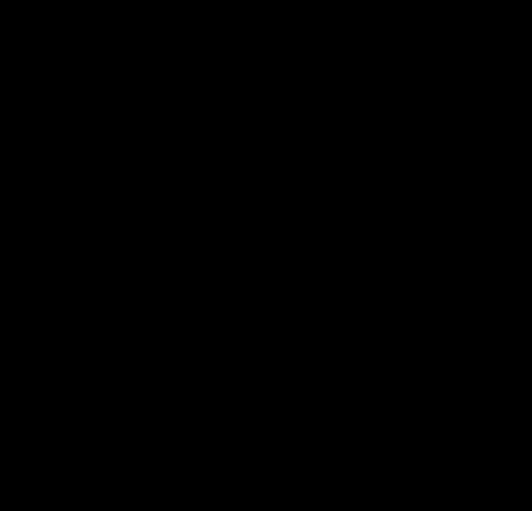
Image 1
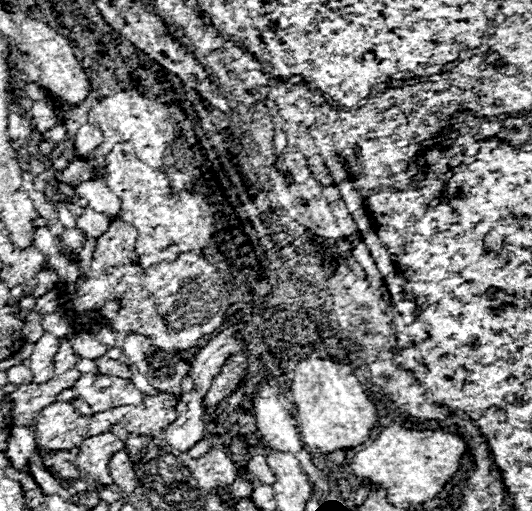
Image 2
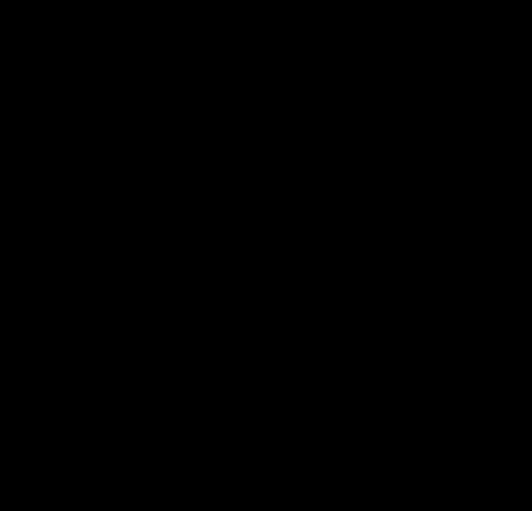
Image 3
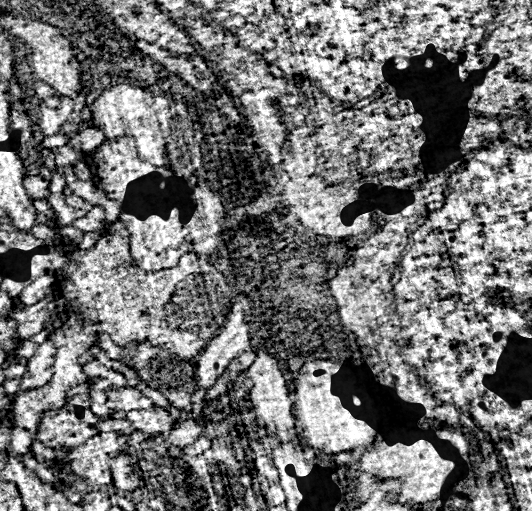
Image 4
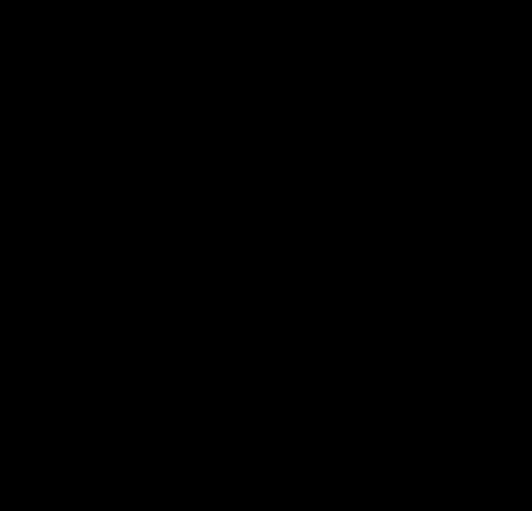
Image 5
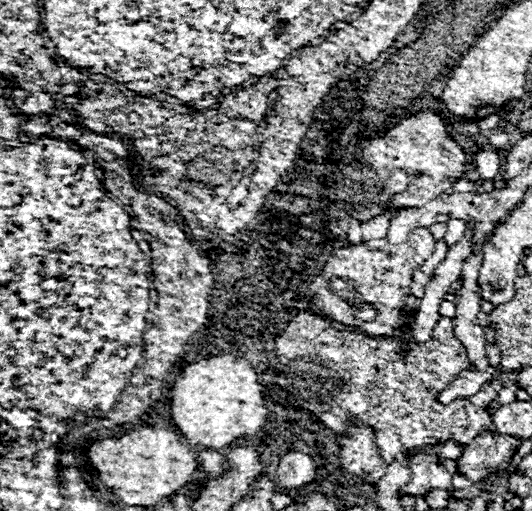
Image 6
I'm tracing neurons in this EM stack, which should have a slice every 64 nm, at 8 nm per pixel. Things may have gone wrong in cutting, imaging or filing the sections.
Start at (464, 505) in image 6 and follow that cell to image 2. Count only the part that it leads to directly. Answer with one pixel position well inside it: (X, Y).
(50, 484)

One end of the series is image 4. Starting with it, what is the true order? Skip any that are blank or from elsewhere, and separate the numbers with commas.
4, 2, 6

